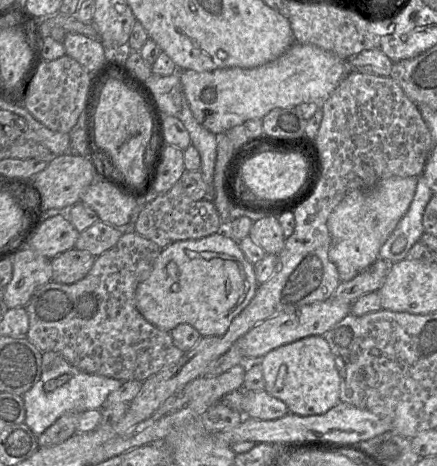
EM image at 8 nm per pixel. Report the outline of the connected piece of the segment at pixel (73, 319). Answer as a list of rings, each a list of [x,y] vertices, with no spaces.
[[[135,231],[122,234],[115,246],[96,257],[88,274],[72,284],[50,281],[38,287],[25,308],[29,316],[27,338],[43,353],[60,353],[70,364],[92,374],[120,381],[144,381],[177,363],[184,352],[177,348],[169,332],[148,322],[135,304],[137,286],[150,274],[161,248]]]

